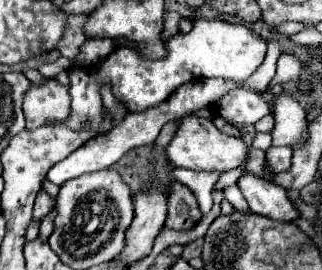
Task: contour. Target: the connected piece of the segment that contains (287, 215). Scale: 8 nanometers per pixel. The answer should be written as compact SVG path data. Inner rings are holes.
M242 174L238 178L238 188L244 194L250 210L262 216L272 216L276 220L294 222L300 214L292 206L286 190L262 176Z

